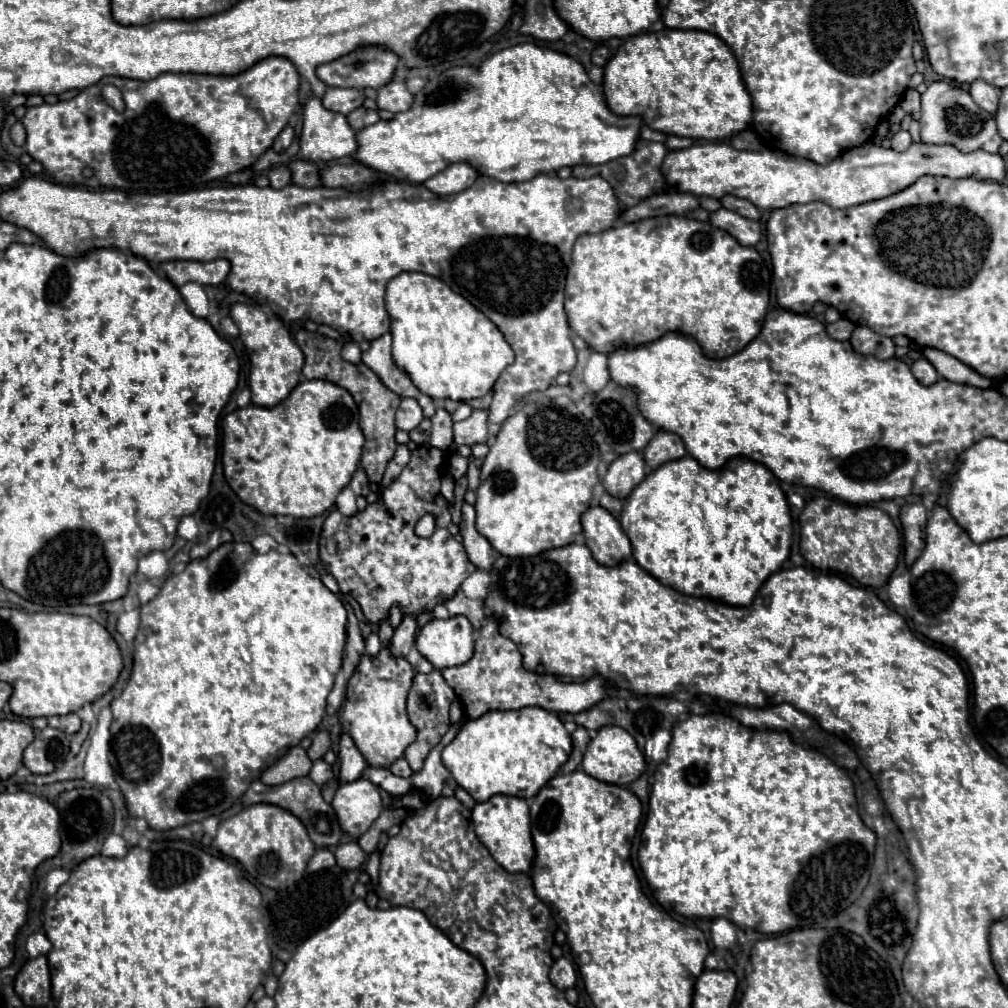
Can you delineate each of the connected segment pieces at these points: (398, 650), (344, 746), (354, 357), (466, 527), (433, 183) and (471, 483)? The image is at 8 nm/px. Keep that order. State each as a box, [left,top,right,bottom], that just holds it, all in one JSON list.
[[388,614,418,656],[338,734,366,782],[342,342,362,364],[460,502,494,570],[424,162,478,196],[467,458,480,491]]

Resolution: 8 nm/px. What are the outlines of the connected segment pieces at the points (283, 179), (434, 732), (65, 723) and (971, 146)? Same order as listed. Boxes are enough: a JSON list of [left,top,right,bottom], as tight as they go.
[[268,164,290,188],[404,670,454,772],[60,714,82,734],[920,82,1002,152]]

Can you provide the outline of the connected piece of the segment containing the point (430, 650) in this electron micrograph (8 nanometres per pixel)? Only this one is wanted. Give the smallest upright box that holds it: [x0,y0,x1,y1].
[416,616,474,670]

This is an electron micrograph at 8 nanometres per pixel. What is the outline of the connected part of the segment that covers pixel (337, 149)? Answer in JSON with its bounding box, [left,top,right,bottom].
[300,98,358,162]

